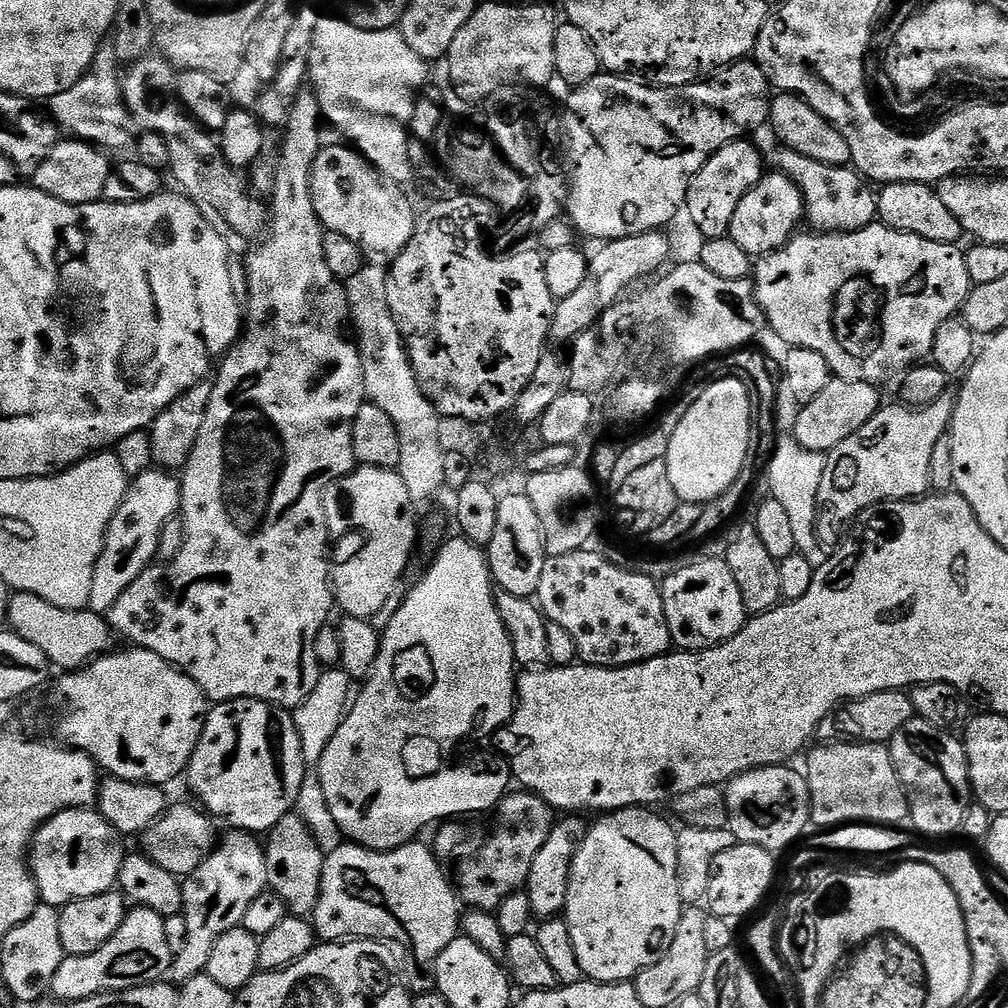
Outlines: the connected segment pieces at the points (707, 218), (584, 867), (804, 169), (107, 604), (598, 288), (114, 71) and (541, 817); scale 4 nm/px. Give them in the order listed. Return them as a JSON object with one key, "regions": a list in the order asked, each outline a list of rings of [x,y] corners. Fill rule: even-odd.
{"regions":[[[[745,138],[722,146],[690,182],[686,203],[686,216],[701,232],[704,240],[713,240],[728,235],[730,222],[734,218],[734,210],[738,210],[738,202],[746,198],[746,194],[766,175],[764,160],[760,152]]],[[[647,807],[622,808],[619,812],[601,815],[597,819],[600,821],[585,831],[584,841],[572,858],[568,900],[562,916],[568,922],[578,966],[582,966],[587,979],[597,984],[628,982],[642,970],[654,966],[670,942],[674,942],[674,930],[678,930],[682,905],[678,894],[677,829],[652,812],[655,811]]],[[[781,147],[779,151],[775,167],[783,176],[790,178],[794,186],[798,186],[804,199],[807,223],[812,223],[817,233],[857,232],[870,226],[877,219],[877,193],[855,168],[826,166],[826,162],[814,162],[814,158],[806,158],[806,154],[798,154],[786,147]]],[[[149,470],[142,473],[140,476],[135,477],[128,485],[128,492],[124,496],[124,501],[122,506],[118,506],[118,510],[114,514],[114,518],[110,522],[108,527],[108,533],[104,539],[104,545],[102,546],[102,554],[98,558],[98,562],[94,566],[94,575],[93,575],[93,585],[90,586],[90,602],[88,603],[87,609],[91,612],[98,613],[100,615],[107,615],[108,611],[113,608],[114,602],[121,597],[123,590],[126,590],[126,586],[130,586],[131,582],[134,582],[134,579],[142,575],[148,567],[153,563],[152,559],[156,556],[156,551],[160,548],[160,535],[164,532],[164,527],[171,522],[172,519],[177,519],[178,513],[180,510],[180,482],[179,479],[171,471],[168,470]]],[[[657,230],[601,243],[597,247],[600,249],[594,254],[591,253],[586,282],[582,282],[582,286],[578,286],[578,290],[574,290],[574,294],[570,294],[570,298],[557,303],[552,323],[553,333],[575,334],[587,328],[595,328],[602,313],[617,303],[629,291],[627,288],[631,284],[639,285],[641,282],[655,277],[669,263],[669,261],[667,262],[668,255],[672,252],[672,244],[664,235],[663,231]]],[[[105,42],[100,45],[86,75],[74,82],[70,90],[62,90],[62,94],[52,97],[50,115],[63,131],[64,128],[68,131],[65,133],[69,137],[95,144],[101,150],[113,150],[112,148],[124,148],[127,144],[129,147],[134,140],[134,132],[128,129],[128,109],[123,103],[122,65],[114,45]]],[[[527,790],[509,791],[500,801],[495,816],[496,829],[492,837],[469,860],[461,862],[460,873],[454,876],[454,887],[459,899],[477,912],[495,913],[496,907],[507,896],[521,891],[527,885],[534,854],[542,850],[542,842],[546,842],[554,823],[553,809],[542,797]]]]}

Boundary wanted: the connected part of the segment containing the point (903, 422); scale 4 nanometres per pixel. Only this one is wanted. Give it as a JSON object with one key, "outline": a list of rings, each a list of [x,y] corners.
{"outline":[[[952,394],[940,396],[924,407],[909,407],[900,402],[889,408],[882,406],[862,430],[850,434],[846,442],[838,442],[827,453],[816,503],[816,543],[821,553],[835,552],[846,526],[867,508],[887,500],[914,500],[929,491],[930,457],[938,438],[953,427],[955,409],[956,396]]]}

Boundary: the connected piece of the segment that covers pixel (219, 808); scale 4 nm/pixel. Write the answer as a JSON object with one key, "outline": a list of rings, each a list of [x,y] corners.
{"outline":[[[229,700],[216,702],[208,709],[202,738],[186,769],[186,781],[201,800],[203,811],[217,821],[225,820],[232,830],[267,834],[282,818],[295,809],[300,787],[304,781],[302,742],[298,738],[296,721],[291,711],[277,708],[261,700]]]}

